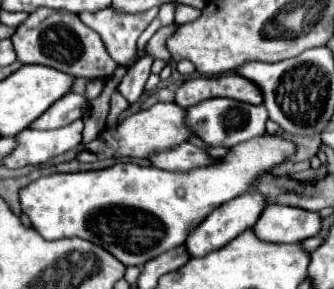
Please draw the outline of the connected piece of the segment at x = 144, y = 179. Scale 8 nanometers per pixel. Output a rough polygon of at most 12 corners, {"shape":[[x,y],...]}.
{"shape":[[253,137],[191,171],[115,163],[21,189],[45,239],[123,265],[185,243],[297,145]]}

